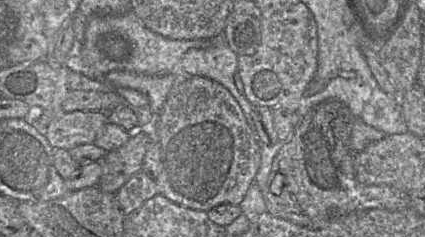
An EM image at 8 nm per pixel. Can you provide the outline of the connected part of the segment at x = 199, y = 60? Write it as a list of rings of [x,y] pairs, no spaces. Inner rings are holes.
[[[223,35],[215,37],[213,39],[199,39],[199,40],[211,40],[209,46],[205,48],[192,48],[188,50],[181,59],[181,70],[184,74],[203,76],[211,79],[229,90],[235,100],[240,105],[248,124],[250,125],[253,133],[256,135],[255,125],[251,117],[252,103],[249,102],[245,96],[243,96],[234,82],[234,75],[238,68],[238,55],[230,49],[227,42],[224,40]]]

